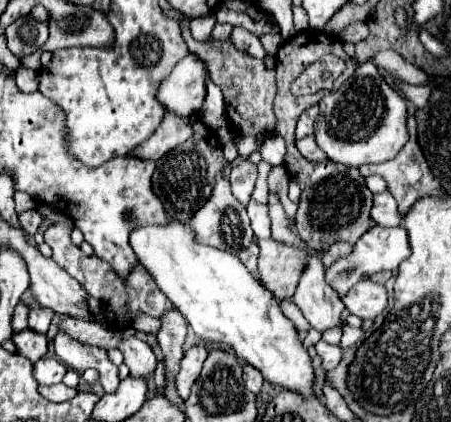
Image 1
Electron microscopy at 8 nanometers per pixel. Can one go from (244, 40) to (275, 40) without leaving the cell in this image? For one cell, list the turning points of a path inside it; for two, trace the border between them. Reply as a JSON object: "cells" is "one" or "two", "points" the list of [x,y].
{"cells":"two","points":[[259,37],[267,53]]}

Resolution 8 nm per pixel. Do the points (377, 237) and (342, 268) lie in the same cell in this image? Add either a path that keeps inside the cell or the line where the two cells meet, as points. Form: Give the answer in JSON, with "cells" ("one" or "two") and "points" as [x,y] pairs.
{"cells":"one","points":[[365,256]]}

